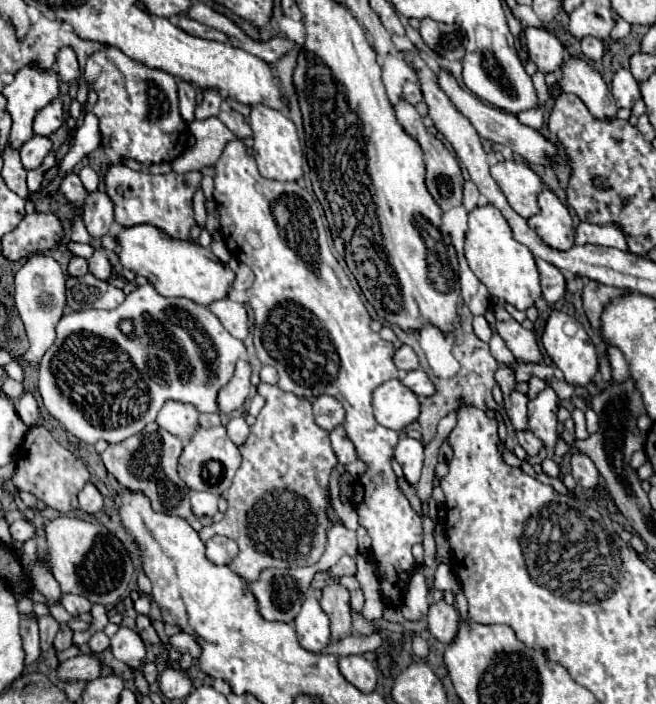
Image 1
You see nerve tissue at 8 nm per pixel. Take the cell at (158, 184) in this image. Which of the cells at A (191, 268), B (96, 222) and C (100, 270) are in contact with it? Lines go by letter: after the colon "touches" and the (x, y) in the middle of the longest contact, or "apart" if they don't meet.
A: touches (154, 226)
B: touches (113, 206)
C: apart

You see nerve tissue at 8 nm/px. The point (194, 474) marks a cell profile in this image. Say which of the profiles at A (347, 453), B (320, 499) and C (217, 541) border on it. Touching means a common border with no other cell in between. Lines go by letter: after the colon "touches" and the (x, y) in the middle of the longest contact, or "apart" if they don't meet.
A: apart
B: touches (235, 472)
C: apart

